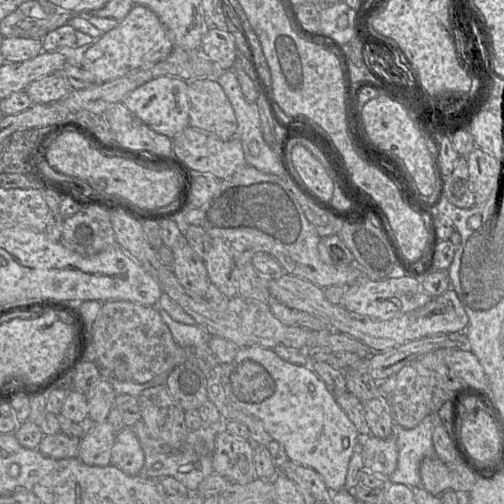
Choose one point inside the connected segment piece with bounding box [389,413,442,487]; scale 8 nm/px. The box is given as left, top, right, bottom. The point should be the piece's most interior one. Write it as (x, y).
(414, 445)

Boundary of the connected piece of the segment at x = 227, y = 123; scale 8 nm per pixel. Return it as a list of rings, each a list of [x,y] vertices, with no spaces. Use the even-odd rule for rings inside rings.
[[[217,80],[189,82],[189,126],[214,134],[221,140],[235,137],[235,113]]]

